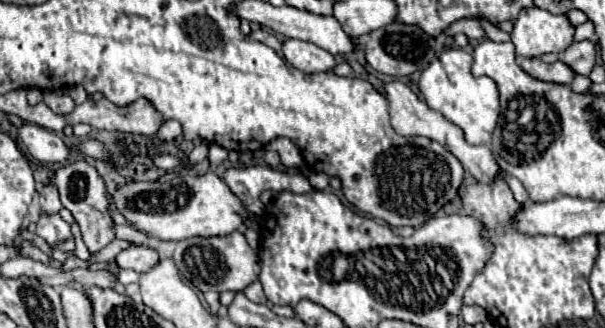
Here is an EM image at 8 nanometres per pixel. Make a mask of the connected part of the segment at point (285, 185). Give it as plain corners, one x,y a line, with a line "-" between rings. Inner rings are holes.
251,165
251,167
231,167
225,171
225,183
227,187
241,199
243,207
249,213
261,215
263,203
261,193
263,191
291,191
291,193
311,193
313,187
309,179
301,173
283,173
269,169
267,165

